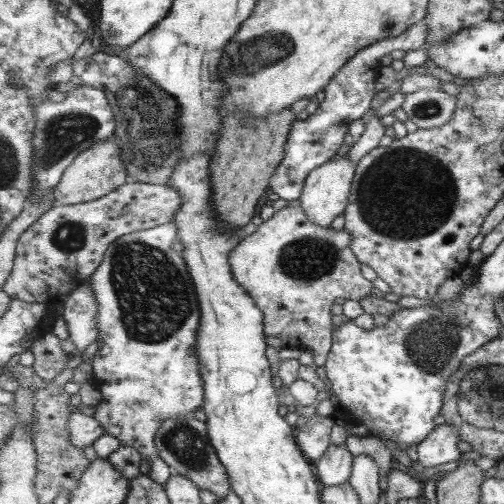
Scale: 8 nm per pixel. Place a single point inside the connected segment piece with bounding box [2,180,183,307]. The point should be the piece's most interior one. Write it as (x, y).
(66, 246)

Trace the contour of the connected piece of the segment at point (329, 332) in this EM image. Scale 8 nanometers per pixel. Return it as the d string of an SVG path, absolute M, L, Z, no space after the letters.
M300 200L291 201L286 207L277 211L269 220L259 225L257 230L248 237L245 237L239 244L239 247L231 253L231 268L234 270L235 278L243 285L243 288L250 292L250 295L255 299L259 308L264 312L265 333L269 346L278 346L279 348L310 348L316 355L316 363L318 366L326 366L330 350L333 346L334 327L333 314L331 308L333 304L339 300L343 301L358 301L371 296L373 292L373 281L367 280L361 272L361 262L355 256L354 250L351 248L354 236L347 230L335 230L335 228L323 228L319 224L313 224L310 217L307 216Z

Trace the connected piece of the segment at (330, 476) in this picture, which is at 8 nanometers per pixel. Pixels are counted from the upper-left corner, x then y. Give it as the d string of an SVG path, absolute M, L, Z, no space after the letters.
M331 443L323 458L314 463L322 486L337 486L349 481L354 471L355 458L346 447Z

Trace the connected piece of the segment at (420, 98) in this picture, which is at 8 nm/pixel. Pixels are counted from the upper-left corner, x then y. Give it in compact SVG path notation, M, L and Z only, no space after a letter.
M425 88L406 96L401 107L418 128L441 128L453 120L458 96L441 89Z

